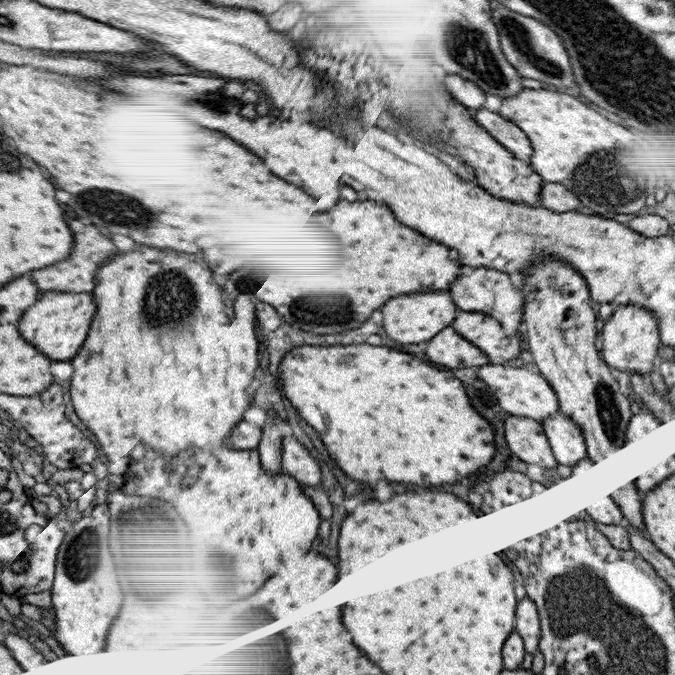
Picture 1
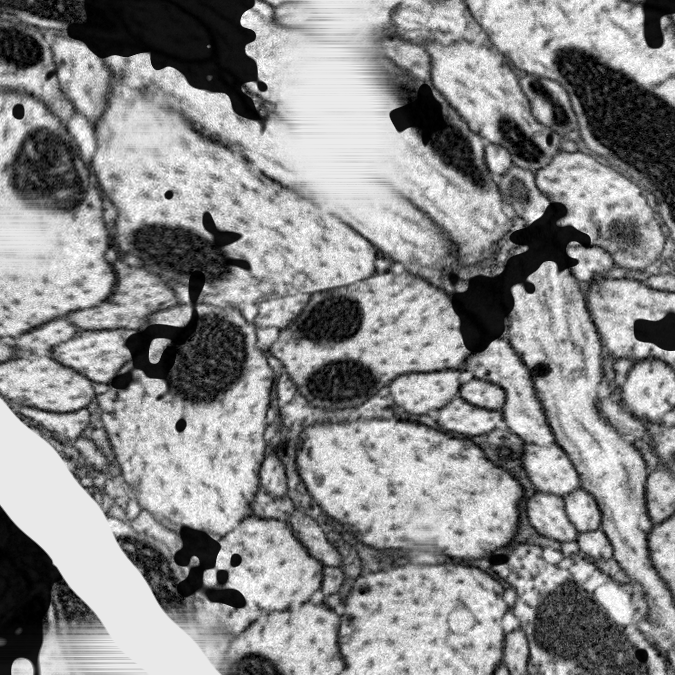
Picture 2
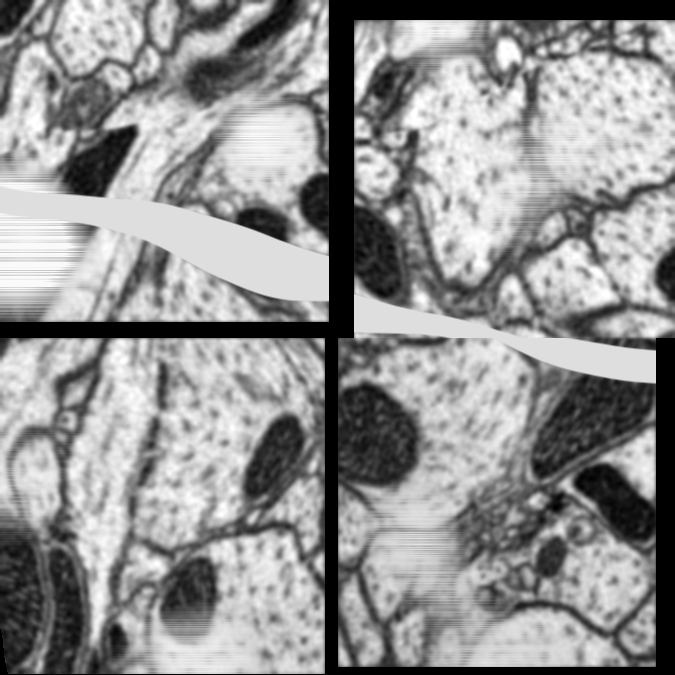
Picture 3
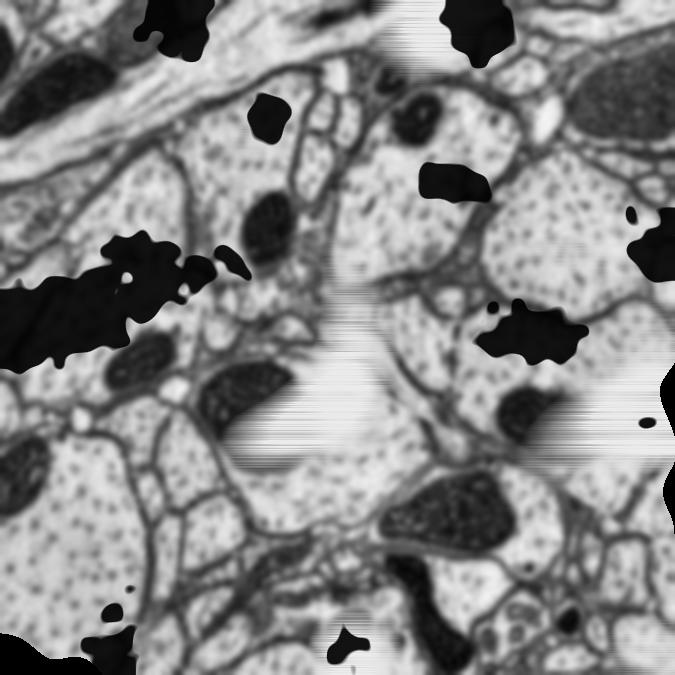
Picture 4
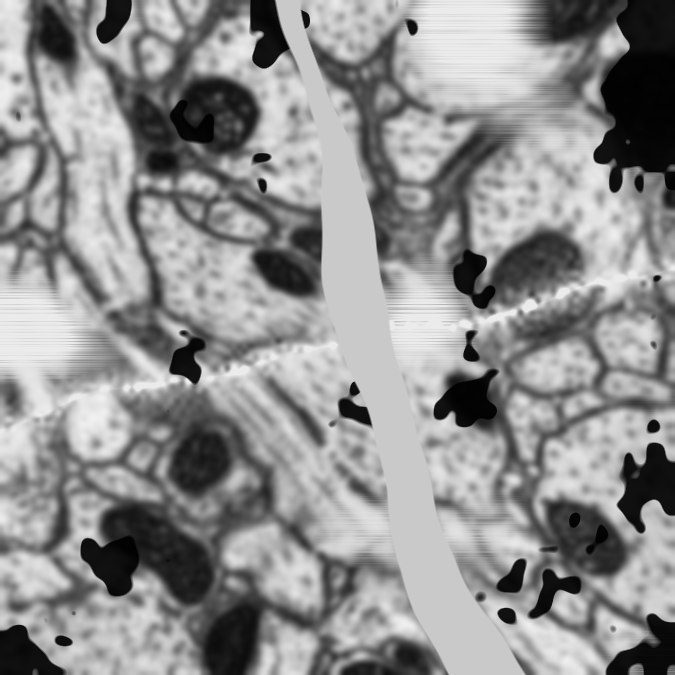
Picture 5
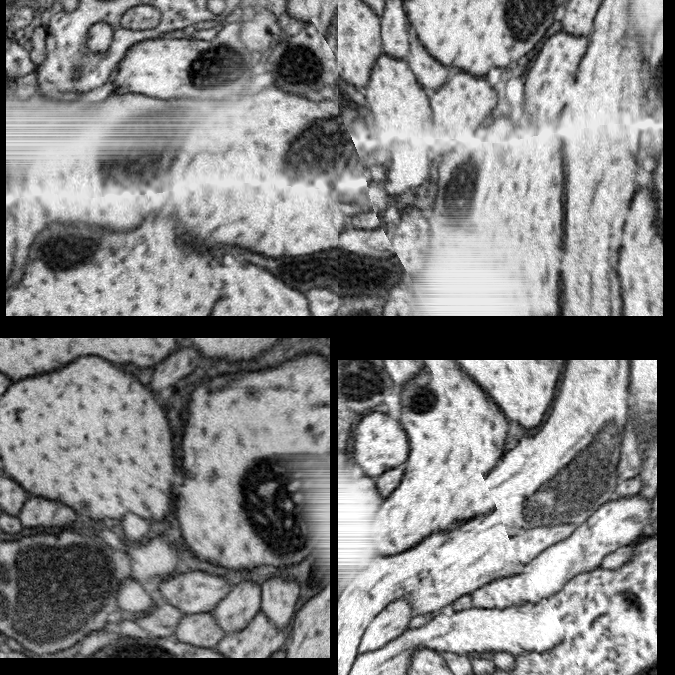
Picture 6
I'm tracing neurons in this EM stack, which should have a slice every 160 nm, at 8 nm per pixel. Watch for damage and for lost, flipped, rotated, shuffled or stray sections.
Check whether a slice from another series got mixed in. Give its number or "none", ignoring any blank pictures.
none

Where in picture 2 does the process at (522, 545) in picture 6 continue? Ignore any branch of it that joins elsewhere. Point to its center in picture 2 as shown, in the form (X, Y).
(595, 205)

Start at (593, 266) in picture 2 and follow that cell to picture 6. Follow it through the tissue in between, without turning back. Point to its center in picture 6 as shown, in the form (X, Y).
(393, 619)

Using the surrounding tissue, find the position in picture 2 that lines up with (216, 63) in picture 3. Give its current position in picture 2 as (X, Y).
(572, 321)

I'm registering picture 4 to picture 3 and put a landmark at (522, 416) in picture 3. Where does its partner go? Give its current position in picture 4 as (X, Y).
(385, 482)

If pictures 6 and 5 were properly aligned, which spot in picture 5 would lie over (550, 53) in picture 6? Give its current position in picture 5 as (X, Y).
(521, 528)

